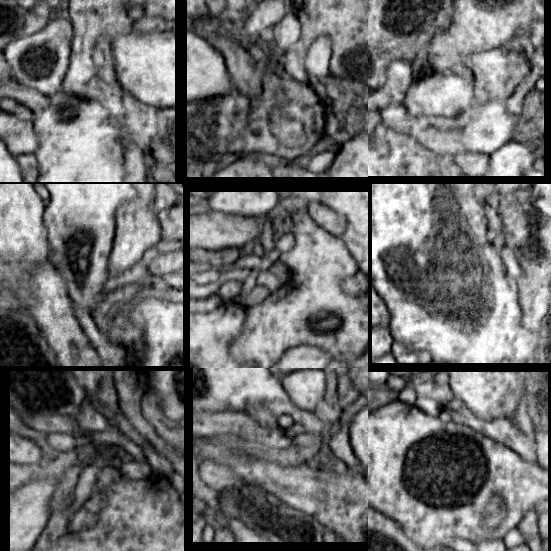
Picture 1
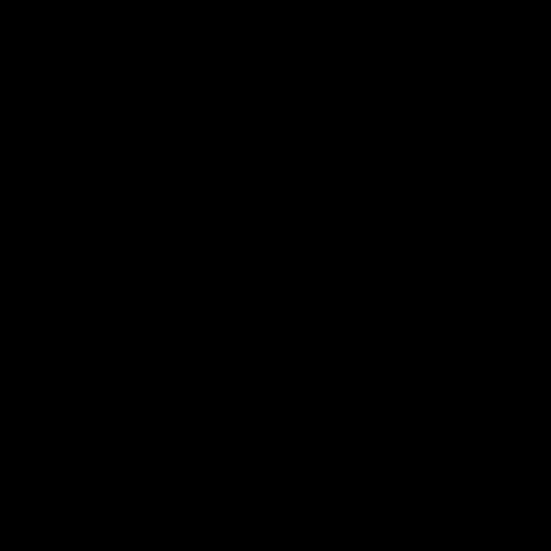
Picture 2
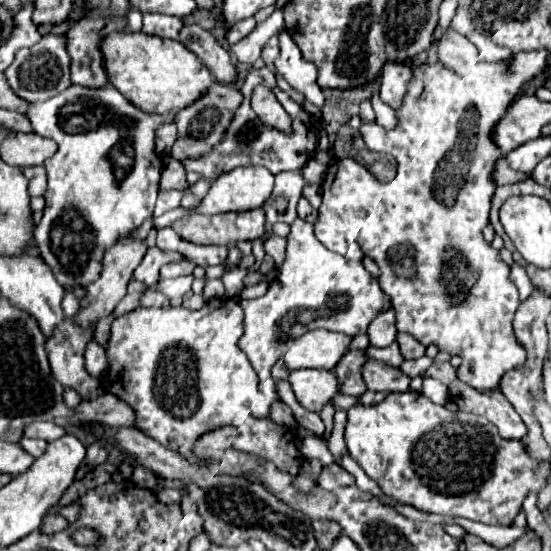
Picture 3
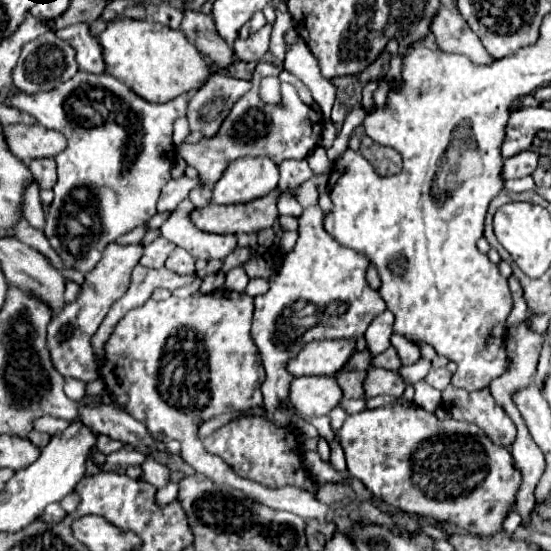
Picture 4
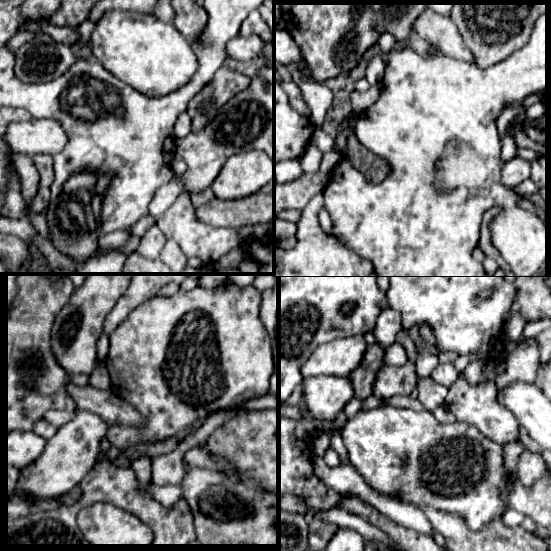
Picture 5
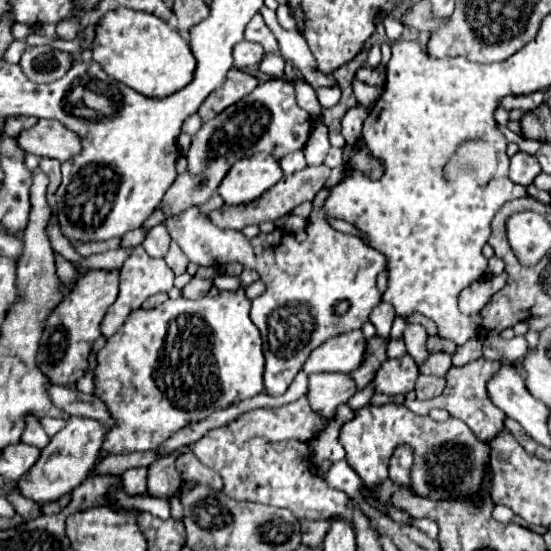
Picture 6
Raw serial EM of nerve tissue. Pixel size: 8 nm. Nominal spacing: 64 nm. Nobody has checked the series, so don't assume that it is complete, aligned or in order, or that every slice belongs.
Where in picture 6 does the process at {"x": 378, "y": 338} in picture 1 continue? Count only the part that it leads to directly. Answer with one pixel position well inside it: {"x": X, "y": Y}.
{"x": 383, "y": 317}

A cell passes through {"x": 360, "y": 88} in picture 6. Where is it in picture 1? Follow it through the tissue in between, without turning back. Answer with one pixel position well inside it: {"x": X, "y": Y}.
{"x": 486, "y": 127}

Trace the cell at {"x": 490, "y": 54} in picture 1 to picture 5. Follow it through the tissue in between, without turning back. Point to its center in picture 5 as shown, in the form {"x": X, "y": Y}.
{"x": 441, "y": 31}

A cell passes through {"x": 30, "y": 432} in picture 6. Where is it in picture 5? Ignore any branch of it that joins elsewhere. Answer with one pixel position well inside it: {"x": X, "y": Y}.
{"x": 44, "y": 429}

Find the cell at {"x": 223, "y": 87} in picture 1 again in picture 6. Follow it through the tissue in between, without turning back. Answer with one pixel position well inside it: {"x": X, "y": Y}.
{"x": 146, "y": 53}

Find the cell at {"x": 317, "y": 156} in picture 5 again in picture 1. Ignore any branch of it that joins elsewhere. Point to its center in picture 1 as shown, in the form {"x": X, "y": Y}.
{"x": 322, "y": 163}

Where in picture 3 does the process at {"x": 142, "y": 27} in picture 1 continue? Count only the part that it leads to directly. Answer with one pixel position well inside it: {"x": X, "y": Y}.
{"x": 155, "y": 25}

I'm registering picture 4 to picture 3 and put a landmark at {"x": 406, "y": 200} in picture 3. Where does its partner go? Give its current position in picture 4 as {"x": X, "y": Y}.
{"x": 400, "y": 208}

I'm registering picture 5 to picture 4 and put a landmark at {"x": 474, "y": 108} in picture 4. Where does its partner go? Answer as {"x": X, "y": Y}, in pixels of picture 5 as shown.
{"x": 468, "y": 113}

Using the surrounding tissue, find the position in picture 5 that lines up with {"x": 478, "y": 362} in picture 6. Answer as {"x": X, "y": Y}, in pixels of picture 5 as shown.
{"x": 483, "y": 363}

